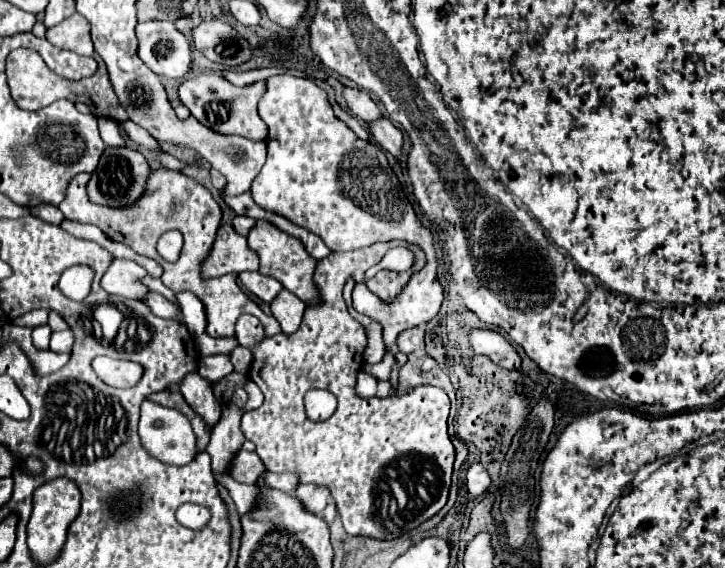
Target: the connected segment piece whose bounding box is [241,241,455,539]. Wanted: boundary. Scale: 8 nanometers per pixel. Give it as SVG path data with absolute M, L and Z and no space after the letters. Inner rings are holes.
M401 241L377 243L377 245L369 245L365 249L357 249L349 253L331 253L329 257L317 263L315 283L321 293L321 303L307 307L301 327L293 335L279 333L275 337L267 337L263 343L251 349L253 363L249 369L249 377L259 385L259 389L265 395L265 401L261 407L245 413L241 421L241 429L245 437L257 445L255 453L261 457L263 465L269 471L297 471L301 483L317 483L317 485L329 487L337 503L337 511L343 519L345 531L349 535L367 535L375 539L395 539L401 533L415 529L417 525L433 517L439 509L443 509L443 505L447 503L449 487L451 487L451 473L453 473L453 461L455 461L455 449L447 433L449 397L443 389L421 385L411 389L407 395L391 395L385 399L379 399L379 397L361 399L355 395L355 373L359 371L359 365L363 365L367 333L365 333L365 327L349 315L347 305L343 301L343 285L349 277L355 277L355 281L365 279L361 269L369 269L371 265L377 265L383 259L383 255L397 245L401 245ZM309 389L327 389L335 393L339 405L329 419L311 421L307 417L303 397ZM405 463L407 465L421 463L421 483L423 483L423 487L415 479L407 483L407 493L409 493L409 505L405 507L409 515L407 519L393 505L395 497L391 493L391 487L385 481L385 473L389 467L395 465L395 469L399 469Z

